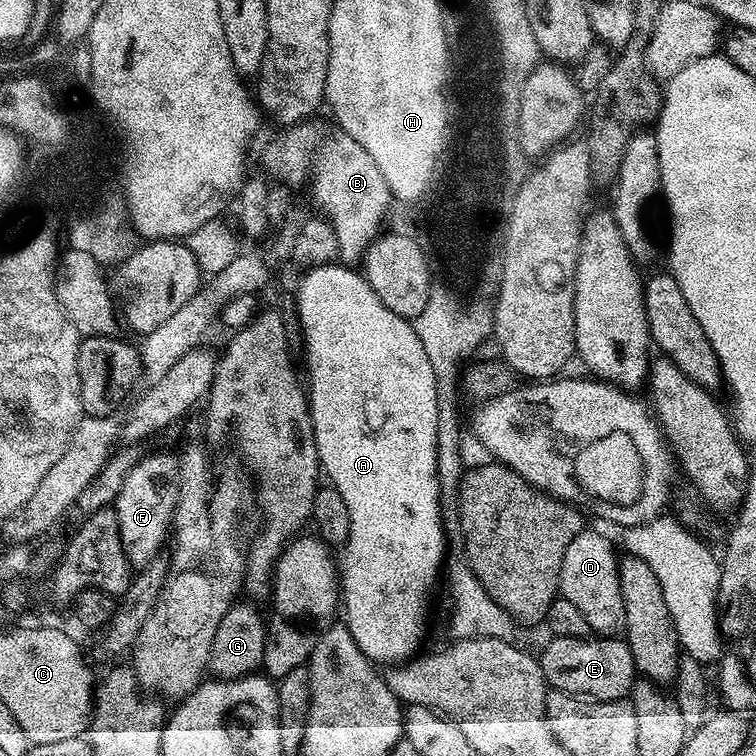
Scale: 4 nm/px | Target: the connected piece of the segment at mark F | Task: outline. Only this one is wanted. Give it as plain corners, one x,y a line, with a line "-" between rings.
152,452
149,456
141,455
122,483
118,491
114,507
118,520
118,534
121,538
122,550
129,565
133,569
145,568
150,561
161,555
160,547
165,547
166,539
170,534
172,514
176,509
176,490
178,487
178,460
168,452

